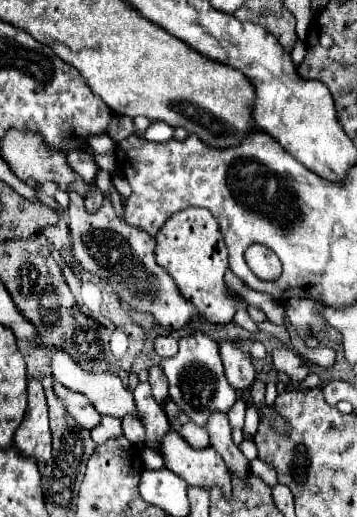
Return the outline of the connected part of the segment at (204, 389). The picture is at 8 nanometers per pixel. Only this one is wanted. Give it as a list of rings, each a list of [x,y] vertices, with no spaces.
[[[202,332],[180,338],[178,354],[172,356],[172,358],[162,358],[160,368],[164,370],[164,374],[168,378],[170,398],[198,426],[206,426],[208,416],[212,412],[216,412],[216,410],[218,412],[228,412],[232,408],[232,404],[236,402],[236,390],[226,380],[224,366],[222,366],[220,354],[218,354],[218,344]]]

